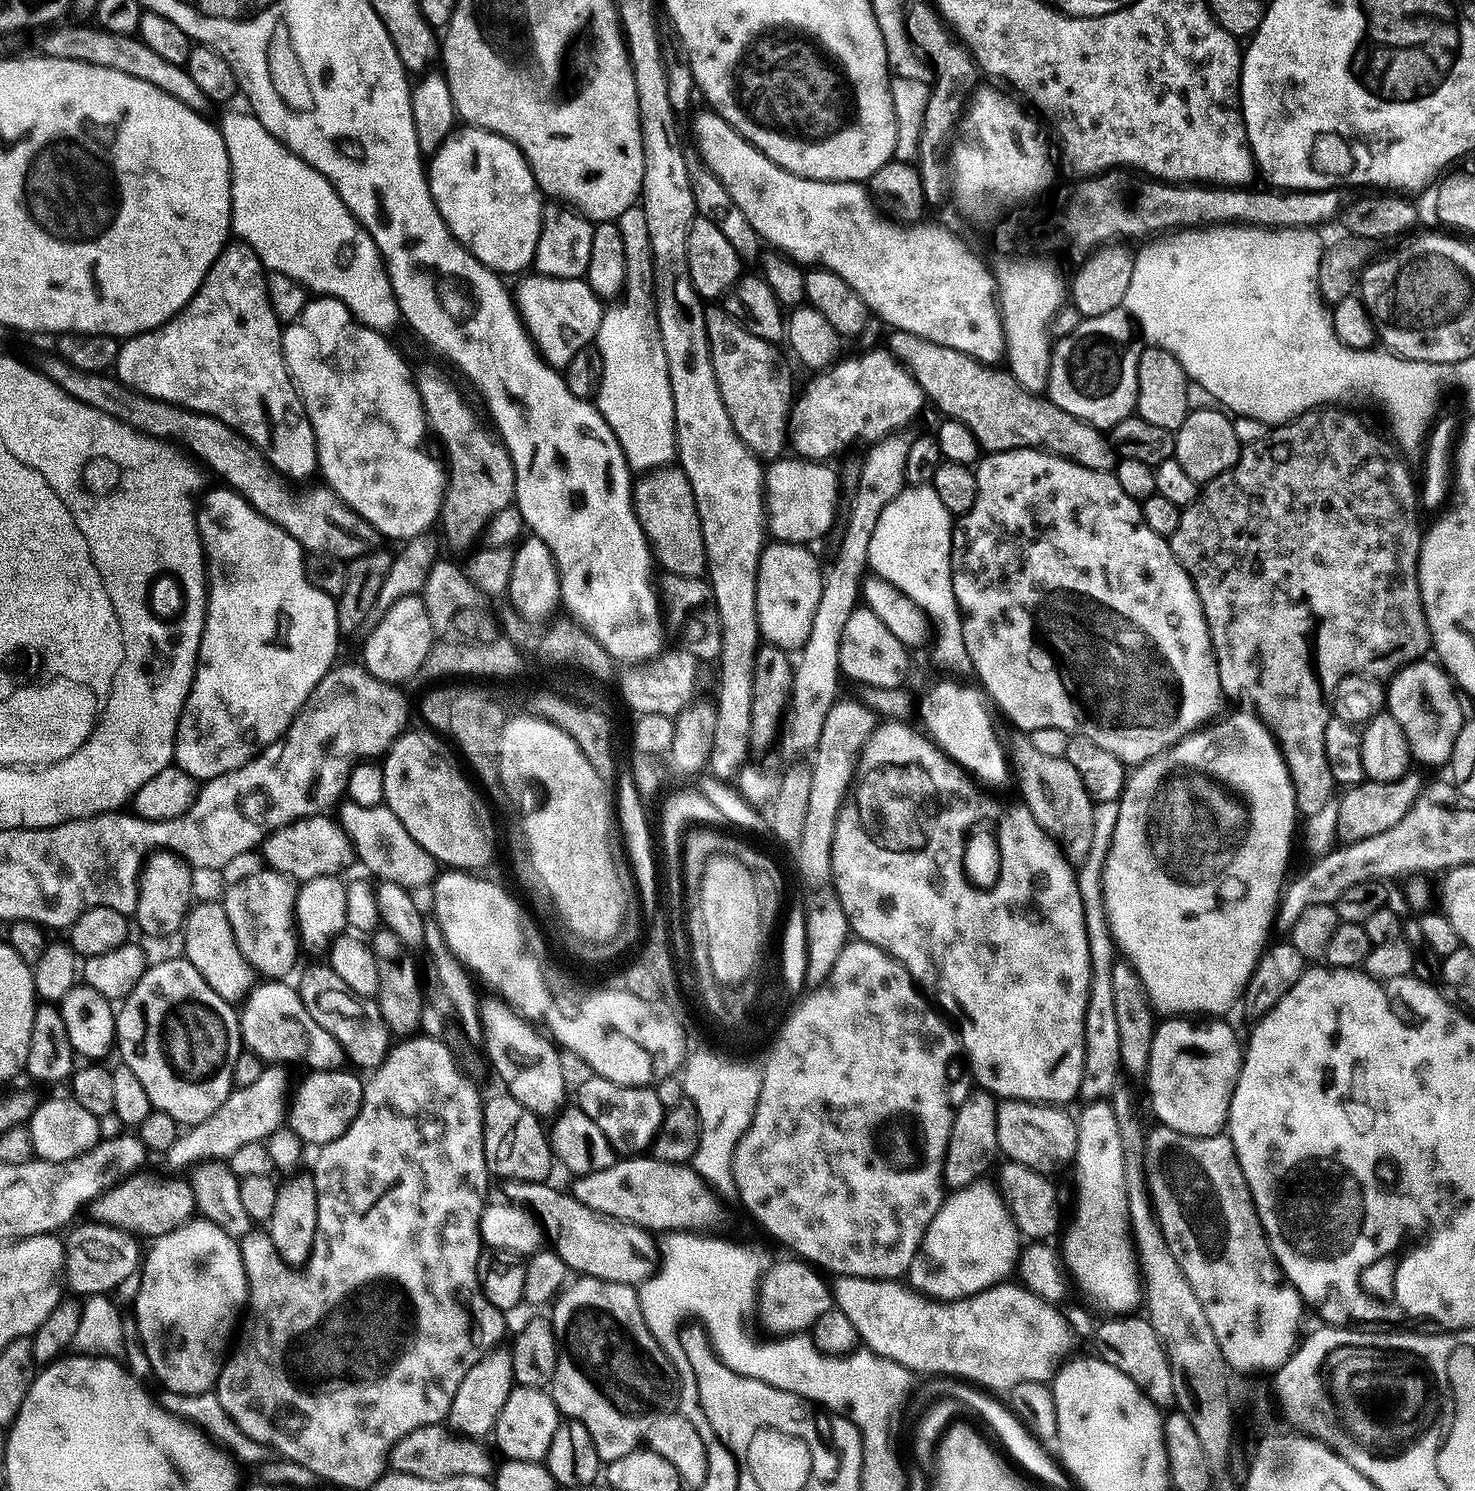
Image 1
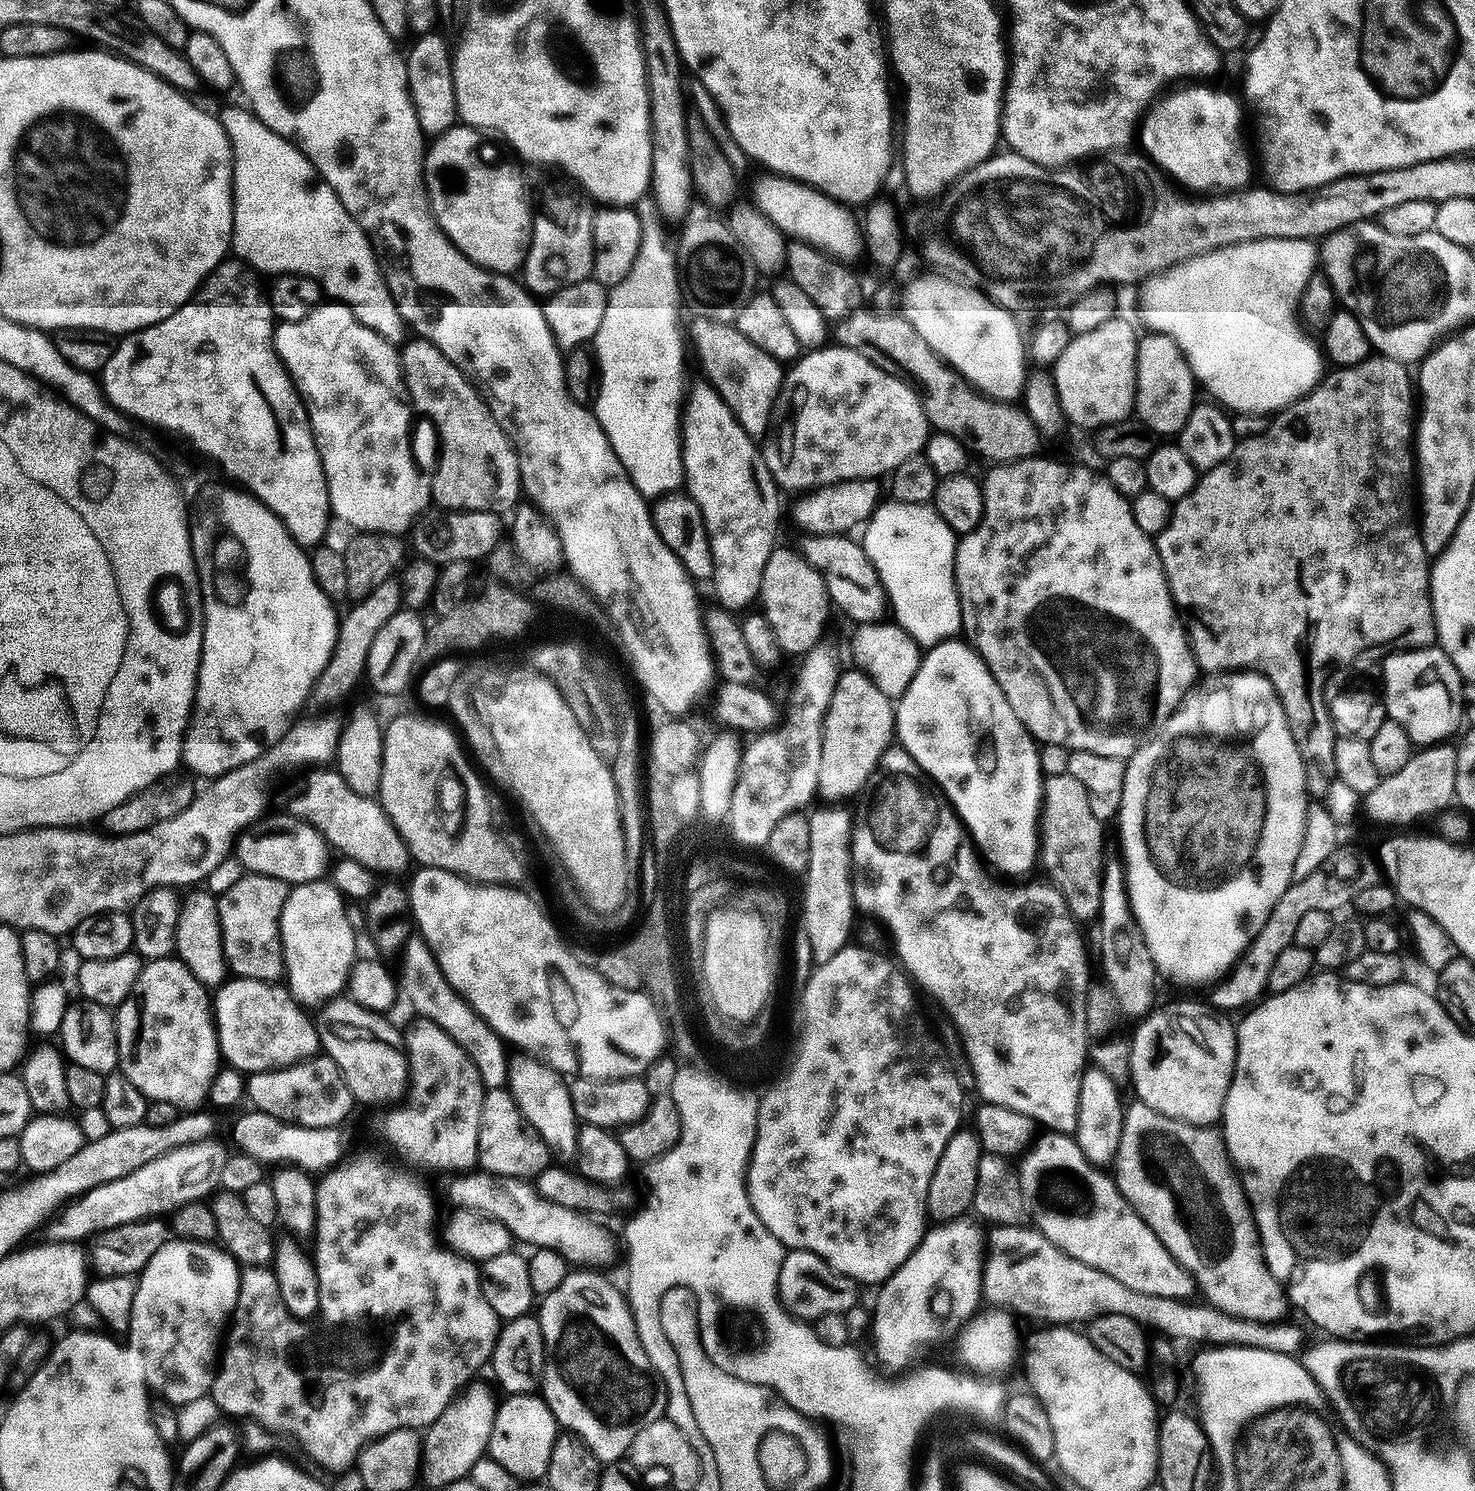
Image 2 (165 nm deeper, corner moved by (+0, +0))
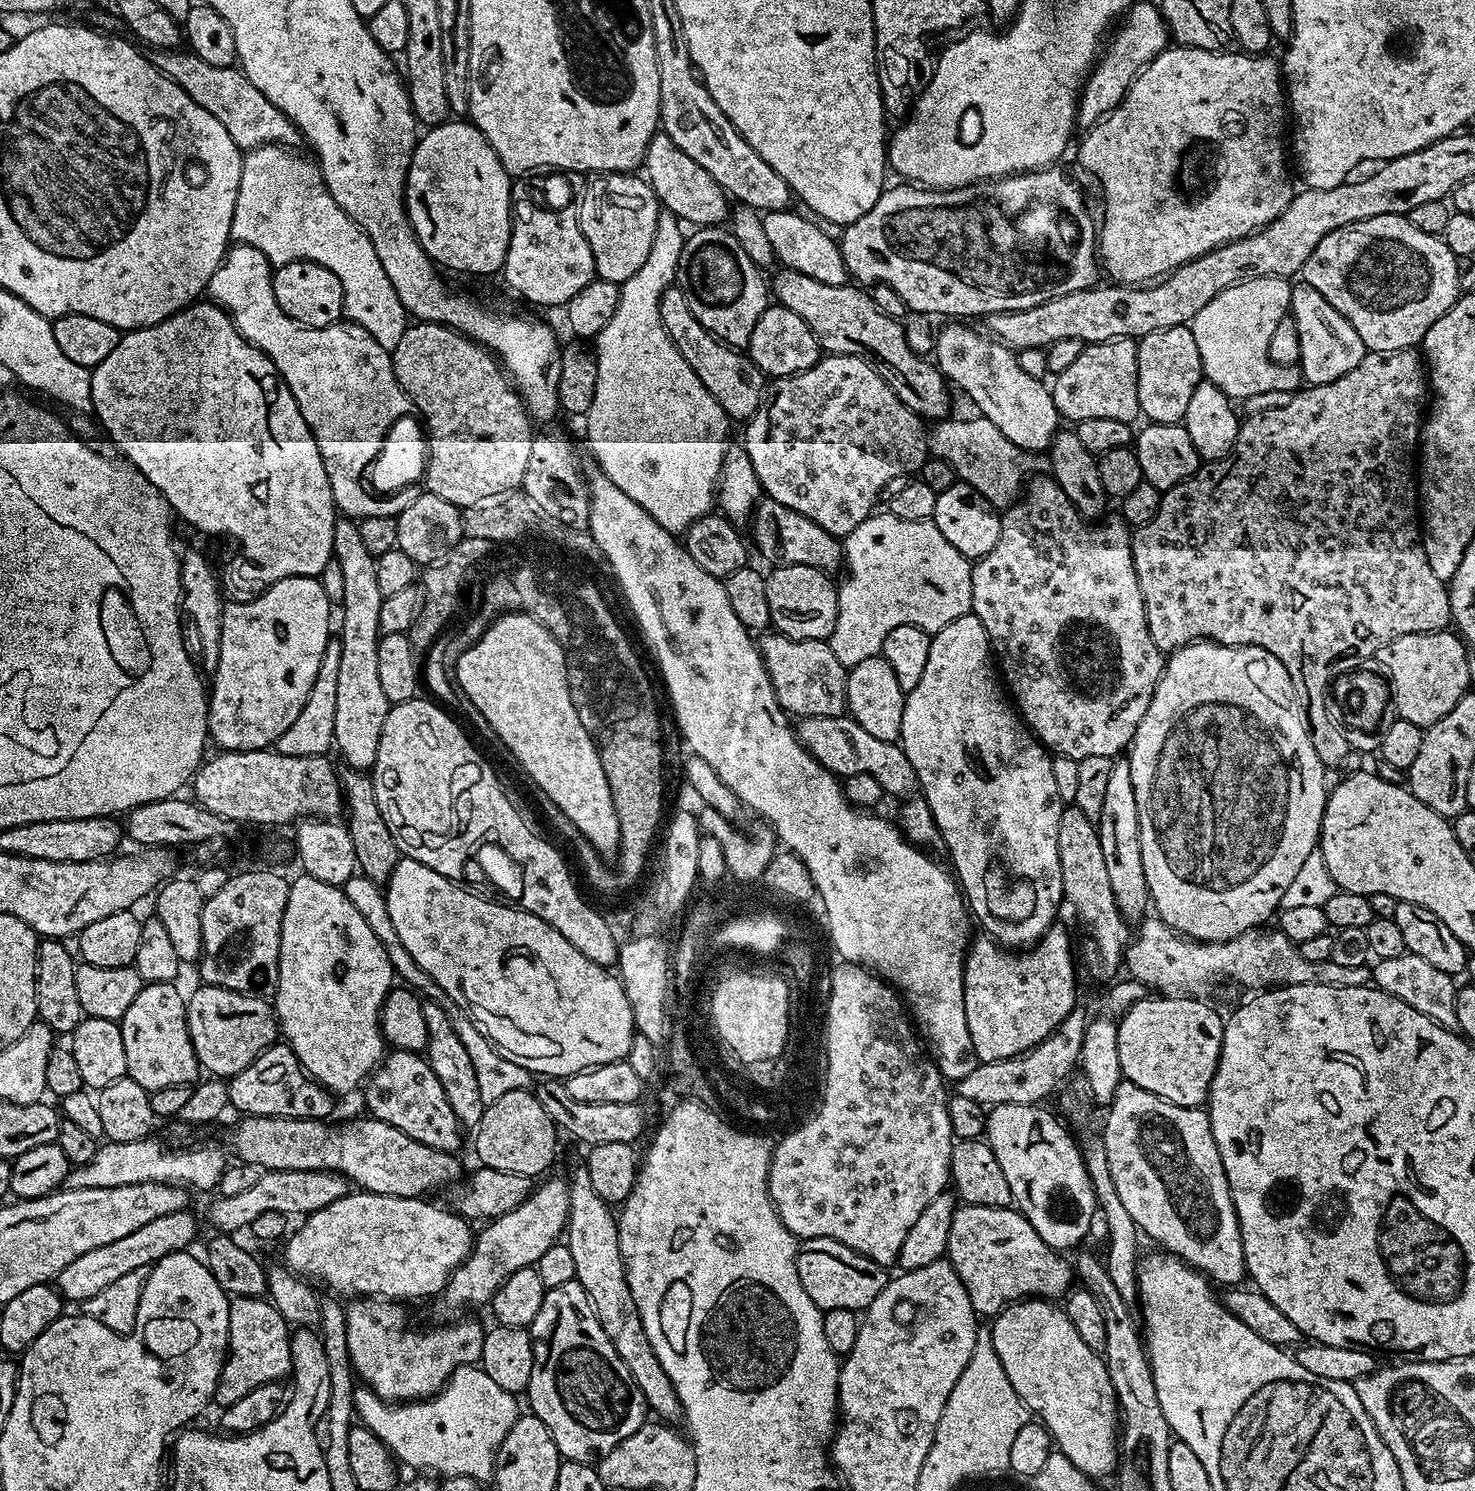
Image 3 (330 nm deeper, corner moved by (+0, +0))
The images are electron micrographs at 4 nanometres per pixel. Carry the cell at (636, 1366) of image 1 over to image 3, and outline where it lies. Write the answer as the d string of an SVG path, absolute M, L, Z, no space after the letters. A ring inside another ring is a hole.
M577 1280L545 1291L544 1301L530 1331L533 1339L532 1373L526 1389L528 1404L532 1407L529 1409L531 1415L546 1422L546 1430L550 1430L564 1460L591 1461L592 1455L595 1457L603 1453L621 1438L634 1434L645 1423L646 1405L642 1390L638 1390L638 1386L632 1381L626 1362L618 1358L614 1342L606 1338L606 1330L602 1330L597 1322L590 1298Z

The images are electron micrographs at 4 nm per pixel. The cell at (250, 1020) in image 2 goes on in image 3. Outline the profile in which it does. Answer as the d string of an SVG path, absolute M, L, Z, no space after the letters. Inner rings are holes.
M213 984L200 986L193 996L187 997L188 1029L200 1067L205 1073L216 1078L236 1076L246 1066L250 1066L265 1050L278 1040L278 1021L271 1003L263 995L235 992L229 988L219 988Z

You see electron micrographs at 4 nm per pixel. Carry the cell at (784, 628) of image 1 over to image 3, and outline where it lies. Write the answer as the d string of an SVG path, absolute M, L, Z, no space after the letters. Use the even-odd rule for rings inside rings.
M785 564L773 569L766 576L766 602L770 602L771 627L792 640L827 640L836 625L840 601L837 585L832 585L833 577L820 568L801 564Z

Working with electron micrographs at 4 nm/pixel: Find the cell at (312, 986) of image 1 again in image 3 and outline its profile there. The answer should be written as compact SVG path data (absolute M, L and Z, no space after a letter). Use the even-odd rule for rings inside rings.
M389 1051L381 1060L380 1067L368 1077L363 1092L364 1100L372 1111L369 1113L375 1119L402 1130L402 1134L410 1134L410 1138L434 1150L453 1154L461 1151L461 1122L450 1106L450 1098L446 1098L446 1090L442 1090L438 1074L434 1074L421 1053Z

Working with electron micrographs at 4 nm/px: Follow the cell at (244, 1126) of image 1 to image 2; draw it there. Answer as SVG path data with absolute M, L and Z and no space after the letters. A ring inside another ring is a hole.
M206 1139L175 1148L154 1158L154 1162L146 1162L146 1166L138 1166L138 1170L134 1170L134 1174L126 1174L126 1178L106 1182L82 1193L63 1205L55 1218L47 1221L47 1239L52 1242L84 1242L84 1239L87 1241L116 1226L135 1220L164 1218L187 1204L207 1201L220 1188L220 1171L226 1155L226 1149L213 1142Z

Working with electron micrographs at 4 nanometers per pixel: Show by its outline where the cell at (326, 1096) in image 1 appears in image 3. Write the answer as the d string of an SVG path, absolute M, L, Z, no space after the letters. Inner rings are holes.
M286 1042L268 1047L250 1066L228 1080L228 1103L244 1116L281 1116L287 1120L329 1119L333 1093L317 1084L298 1062L294 1050Z

